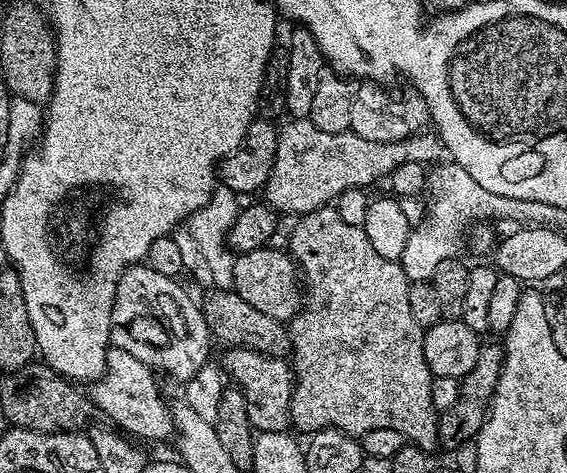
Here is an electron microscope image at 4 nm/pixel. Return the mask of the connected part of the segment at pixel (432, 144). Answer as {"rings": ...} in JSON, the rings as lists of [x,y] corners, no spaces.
{"rings":[[[291,118],[288,121],[284,128],[278,129],[279,145],[265,189],[266,203],[279,214],[305,216],[318,208],[328,207],[350,188],[370,189],[374,180],[390,177],[402,163],[427,166],[440,159],[439,152],[441,156],[438,135],[427,130],[404,140],[382,144],[369,142],[369,138],[361,138],[350,130],[337,134],[317,130],[309,118]]]}

